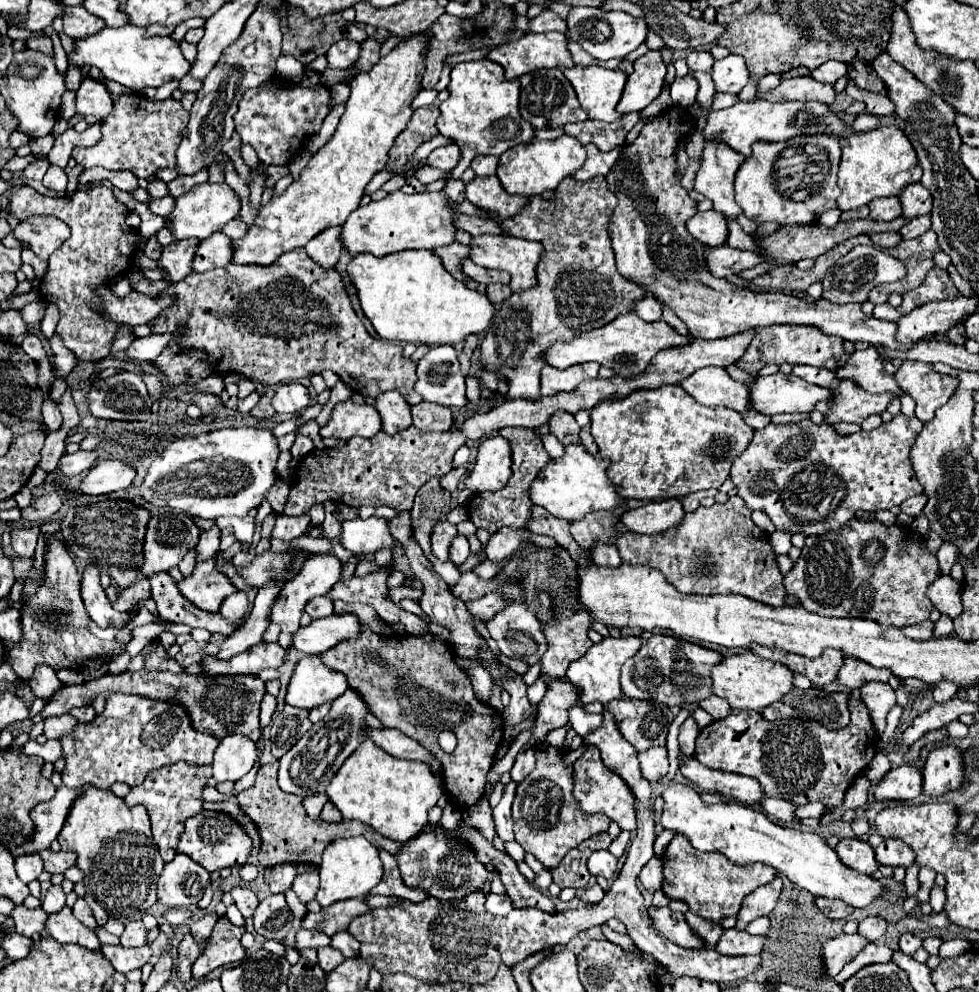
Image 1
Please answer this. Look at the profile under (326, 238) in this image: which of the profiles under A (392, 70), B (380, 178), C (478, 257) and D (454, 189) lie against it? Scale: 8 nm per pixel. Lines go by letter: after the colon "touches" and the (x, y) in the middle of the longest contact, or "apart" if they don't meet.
A: touches (321, 231)
B: apart
C: apart
D: touches (341, 237)

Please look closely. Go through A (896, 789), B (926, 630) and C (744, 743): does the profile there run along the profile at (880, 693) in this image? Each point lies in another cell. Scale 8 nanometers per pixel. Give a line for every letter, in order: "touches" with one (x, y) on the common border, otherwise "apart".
A: apart
B: apart
C: touches (871, 718)

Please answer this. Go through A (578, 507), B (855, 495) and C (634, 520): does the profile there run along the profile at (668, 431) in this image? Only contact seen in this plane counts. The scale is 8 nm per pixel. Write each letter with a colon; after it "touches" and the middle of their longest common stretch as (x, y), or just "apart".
A: touches (608, 477)
B: touches (740, 454)
C: touches (665, 497)

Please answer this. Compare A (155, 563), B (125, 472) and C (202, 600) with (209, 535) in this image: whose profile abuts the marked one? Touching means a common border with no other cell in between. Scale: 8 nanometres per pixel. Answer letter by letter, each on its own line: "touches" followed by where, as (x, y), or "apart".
A: touches (199, 538)
B: apart
C: touches (205, 559)

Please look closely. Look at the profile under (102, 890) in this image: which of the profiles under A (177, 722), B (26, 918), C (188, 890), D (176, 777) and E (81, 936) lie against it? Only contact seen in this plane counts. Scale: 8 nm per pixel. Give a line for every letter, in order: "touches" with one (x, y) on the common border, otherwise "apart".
A: touches (96, 785)
B: apart
C: touches (157, 881)
D: touches (150, 825)
E: apart

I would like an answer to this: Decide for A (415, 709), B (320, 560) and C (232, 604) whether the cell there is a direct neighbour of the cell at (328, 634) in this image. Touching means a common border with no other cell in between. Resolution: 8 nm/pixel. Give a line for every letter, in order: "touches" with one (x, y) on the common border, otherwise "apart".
A: touches (346, 640)
B: touches (293, 635)
C: apart

